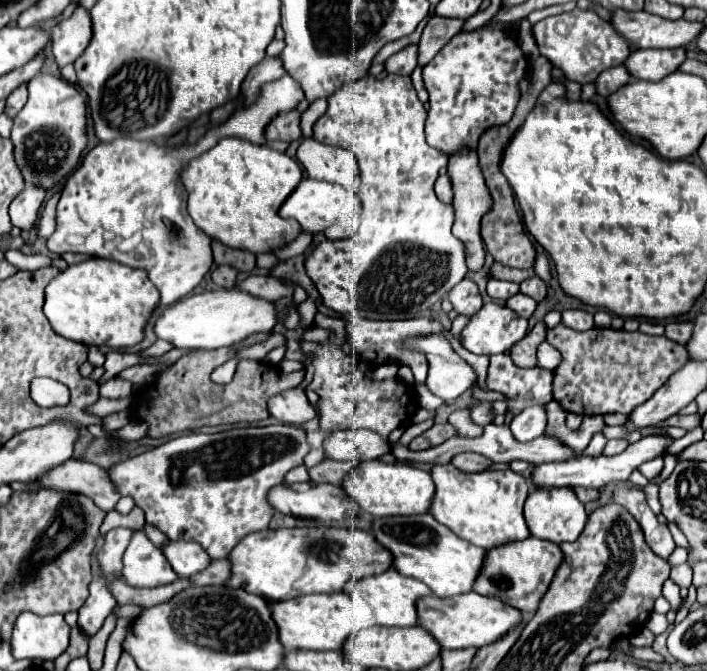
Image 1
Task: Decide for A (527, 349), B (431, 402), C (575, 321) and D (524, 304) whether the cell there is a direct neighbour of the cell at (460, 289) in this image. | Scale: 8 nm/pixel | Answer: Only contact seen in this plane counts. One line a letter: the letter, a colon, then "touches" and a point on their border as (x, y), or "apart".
A: apart
B: apart
C: apart
D: apart

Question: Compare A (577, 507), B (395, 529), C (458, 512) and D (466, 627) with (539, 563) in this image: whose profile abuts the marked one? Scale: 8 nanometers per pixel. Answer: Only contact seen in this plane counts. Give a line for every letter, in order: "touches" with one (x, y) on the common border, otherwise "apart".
A: touches (545, 539)
B: touches (479, 571)
C: touches (507, 544)
D: touches (500, 600)

